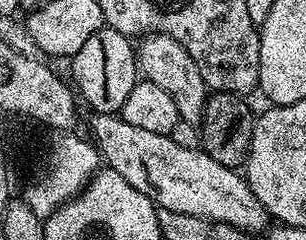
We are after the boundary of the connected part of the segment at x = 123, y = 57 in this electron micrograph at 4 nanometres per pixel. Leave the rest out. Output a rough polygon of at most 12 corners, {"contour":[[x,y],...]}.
{"contour":[[107,25],[71,56],[79,98],[117,114],[138,81],[133,40]]}

